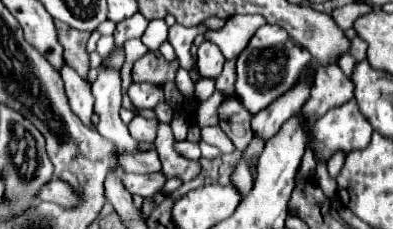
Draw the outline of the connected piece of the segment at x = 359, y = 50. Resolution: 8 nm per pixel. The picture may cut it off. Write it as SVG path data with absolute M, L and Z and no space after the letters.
M358 36L351 40L350 54L356 59L361 61L366 59L367 43L361 40Z

